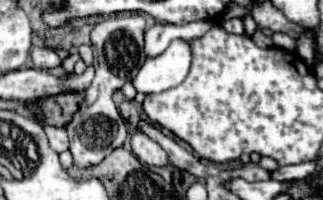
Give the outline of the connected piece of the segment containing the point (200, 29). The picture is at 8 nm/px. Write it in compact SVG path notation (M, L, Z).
M196 21L190 25L166 25L158 23L150 29L146 29L146 55L156 57L168 49L168 45L174 39L198 39L210 30L212 23L210 21Z

